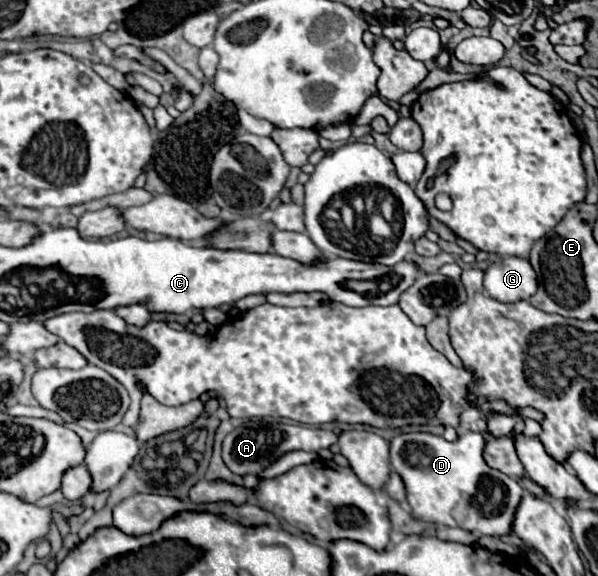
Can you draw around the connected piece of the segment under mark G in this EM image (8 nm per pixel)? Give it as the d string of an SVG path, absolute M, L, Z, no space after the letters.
M508 256L488 266L484 288L500 302L528 300L536 292L536 272L526 258Z

